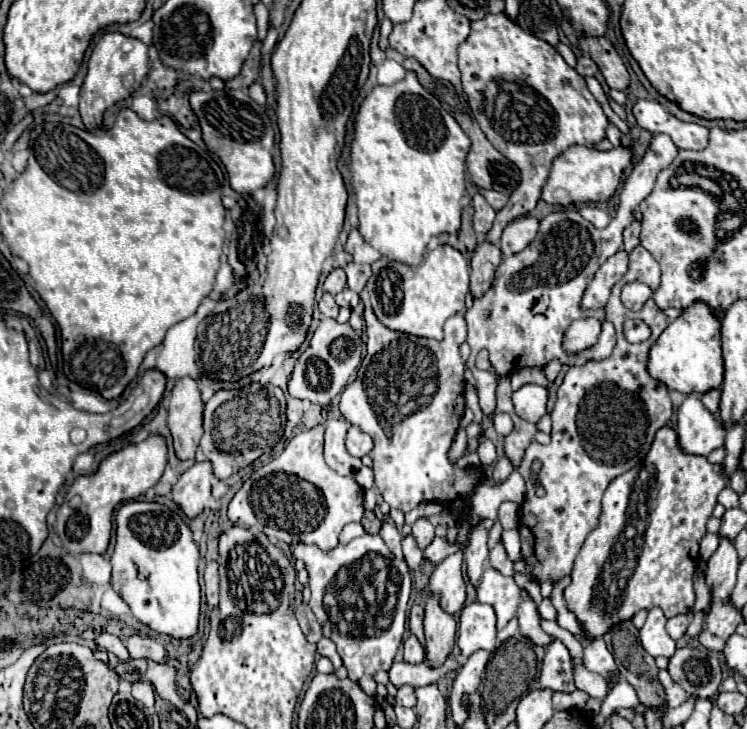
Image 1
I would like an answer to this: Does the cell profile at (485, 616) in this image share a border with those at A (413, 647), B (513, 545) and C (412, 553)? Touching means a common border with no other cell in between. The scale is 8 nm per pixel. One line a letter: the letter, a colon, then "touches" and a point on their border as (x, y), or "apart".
A: apart
B: apart
C: apart

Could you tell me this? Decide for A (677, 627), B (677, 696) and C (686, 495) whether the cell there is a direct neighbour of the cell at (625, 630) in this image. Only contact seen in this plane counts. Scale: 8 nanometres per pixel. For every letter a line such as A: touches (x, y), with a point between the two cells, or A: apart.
A: apart
B: touches (661, 686)
C: touches (615, 625)

